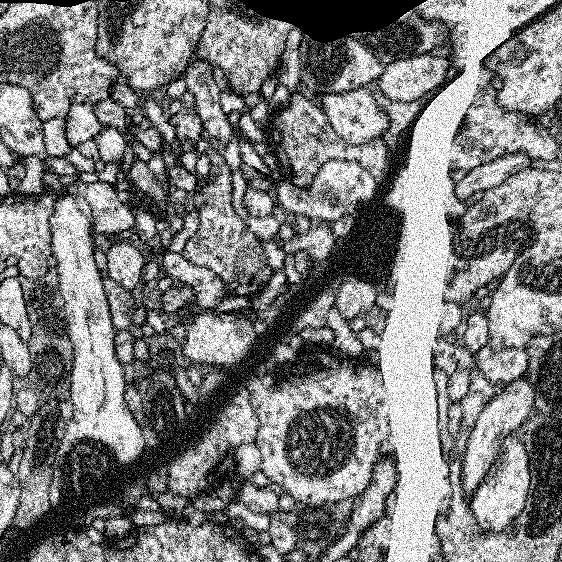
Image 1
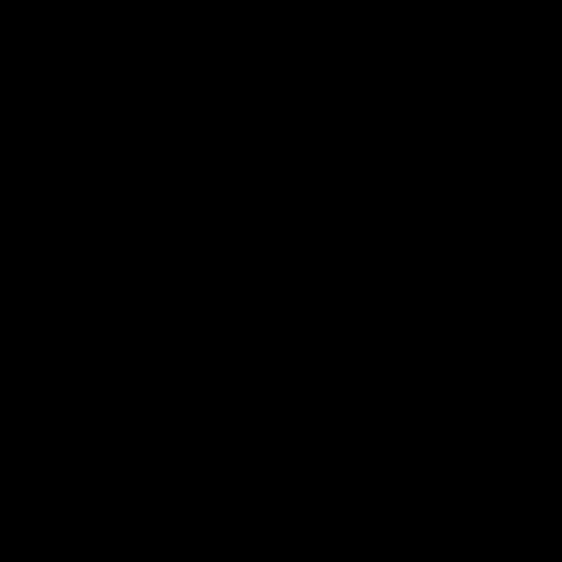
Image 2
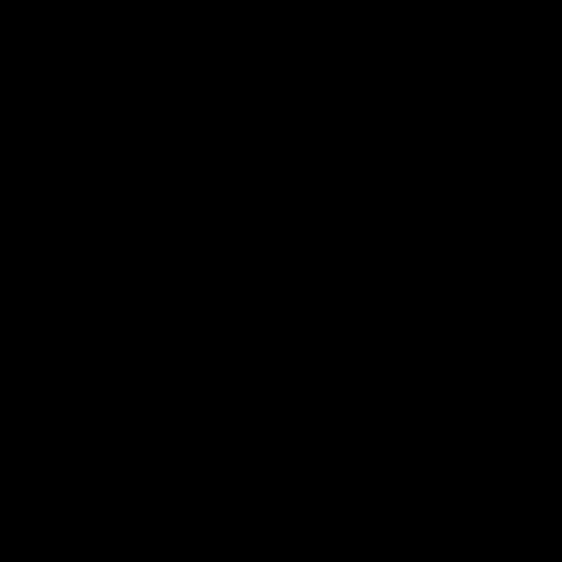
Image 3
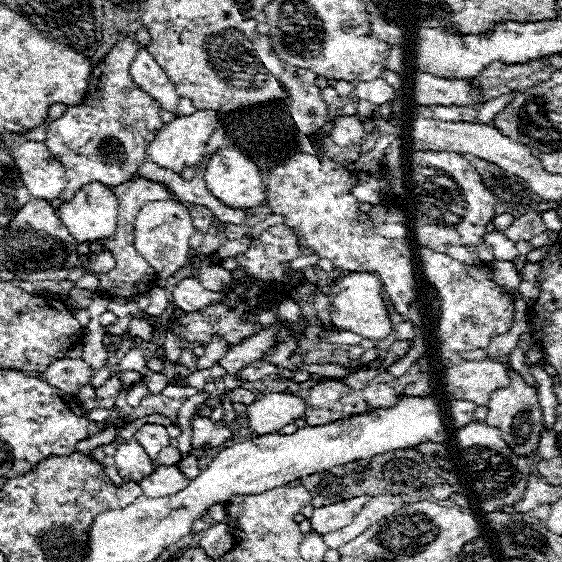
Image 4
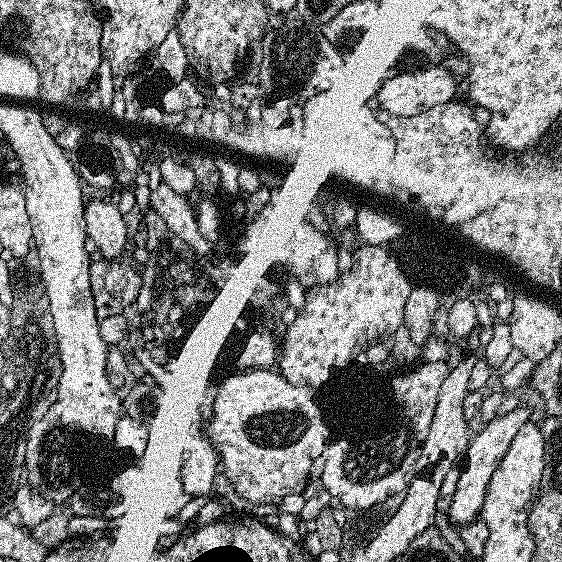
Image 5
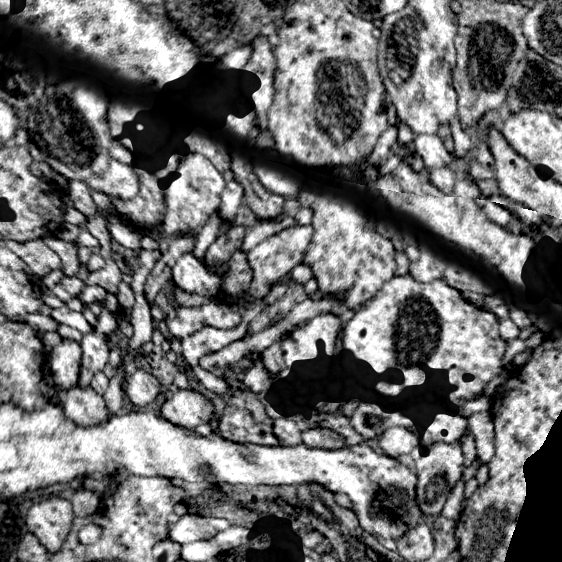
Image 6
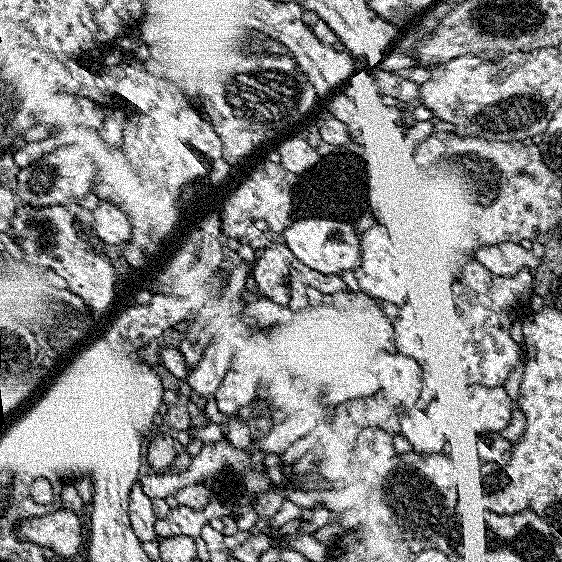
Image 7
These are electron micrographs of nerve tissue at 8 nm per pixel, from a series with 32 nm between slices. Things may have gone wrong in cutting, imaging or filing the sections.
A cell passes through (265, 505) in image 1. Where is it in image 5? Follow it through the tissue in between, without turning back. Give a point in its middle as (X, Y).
(311, 509)

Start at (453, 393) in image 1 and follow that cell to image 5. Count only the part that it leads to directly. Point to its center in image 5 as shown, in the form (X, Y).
(479, 375)

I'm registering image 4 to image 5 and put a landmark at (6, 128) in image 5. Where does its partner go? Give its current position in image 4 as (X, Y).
(187, 525)

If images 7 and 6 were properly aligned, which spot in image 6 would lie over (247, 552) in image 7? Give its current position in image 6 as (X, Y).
(62, 290)

